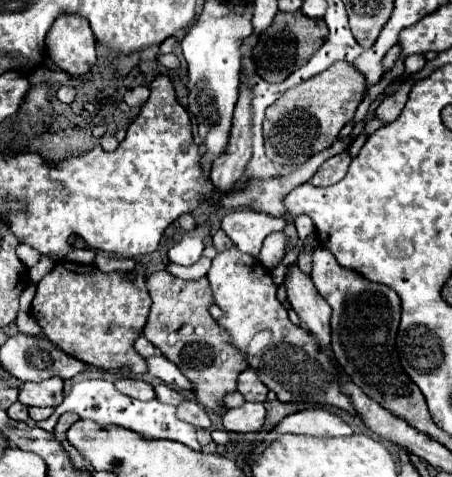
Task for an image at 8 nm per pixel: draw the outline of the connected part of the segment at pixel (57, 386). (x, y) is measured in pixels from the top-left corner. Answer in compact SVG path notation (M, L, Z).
M51 377L41 383L25 383L19 401L27 407L57 407L63 401L63 379Z

